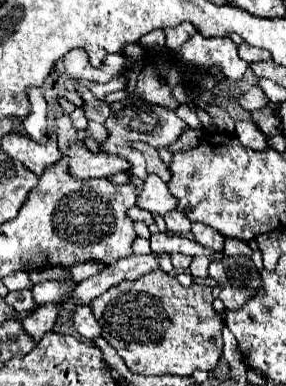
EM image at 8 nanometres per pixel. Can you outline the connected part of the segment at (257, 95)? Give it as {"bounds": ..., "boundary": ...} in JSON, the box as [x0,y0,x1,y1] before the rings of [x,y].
{"bounds":[234,85,268,111],"boundary":[[[258,85],[252,87],[250,91],[246,91],[246,93],[242,93],[242,95],[234,95],[234,97],[236,97],[236,101],[238,101],[246,111],[262,109],[262,107],[266,107],[266,103],[268,103],[264,91],[262,91]]]}

